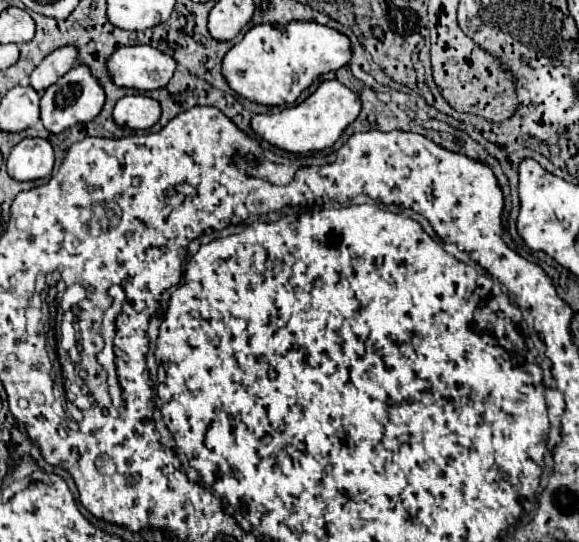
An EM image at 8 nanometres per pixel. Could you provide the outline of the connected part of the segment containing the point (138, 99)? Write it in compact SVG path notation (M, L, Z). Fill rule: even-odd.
M128 94L116 102L114 120L118 126L146 130L160 120L160 102L144 94Z

